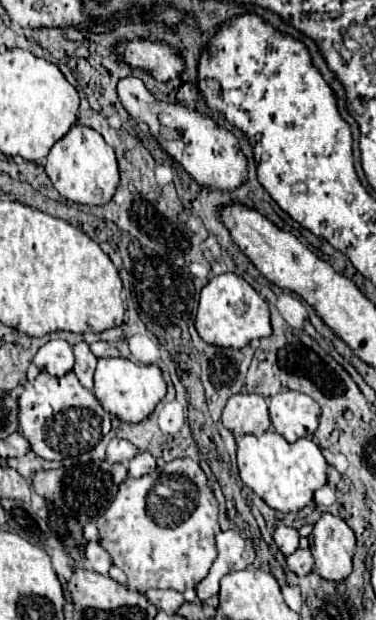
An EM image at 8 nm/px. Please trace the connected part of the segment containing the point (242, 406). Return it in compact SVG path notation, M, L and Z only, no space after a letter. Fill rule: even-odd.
M237 393L231 395L223 415L221 415L223 425L235 435L235 439L243 437L245 433L261 435L269 429L269 413L267 413L267 403L263 395L257 393Z

